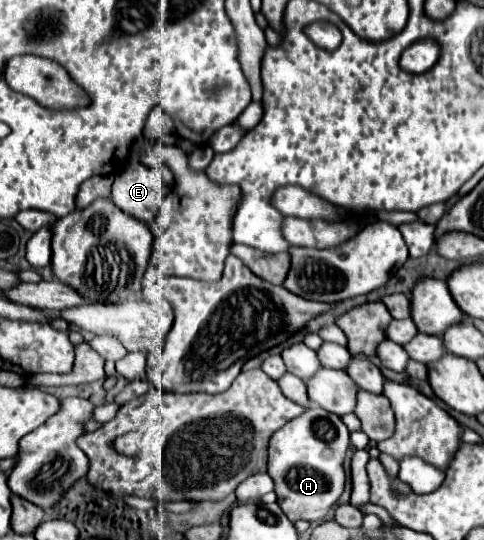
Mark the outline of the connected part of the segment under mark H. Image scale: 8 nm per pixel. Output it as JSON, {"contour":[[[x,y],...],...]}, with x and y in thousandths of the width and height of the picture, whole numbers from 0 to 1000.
{"contour":[[[640,754],[620,772],[595,780],[558,813],[554,880],[566,887],[574,935],[599,965],[669,961],[702,924],[715,894],[711,843],[723,828],[723,802],[707,776],[665,754]]]}

